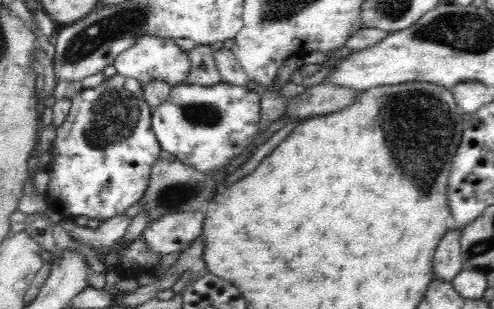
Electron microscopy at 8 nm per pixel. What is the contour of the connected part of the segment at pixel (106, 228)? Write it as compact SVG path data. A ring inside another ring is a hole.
M122 211L112 218L102 220L100 228L95 232L89 231L87 227L79 227L71 220L61 224L71 238L80 238L82 242L88 242L88 245L92 245L96 250L110 251L112 243L123 238L131 222L131 217Z

